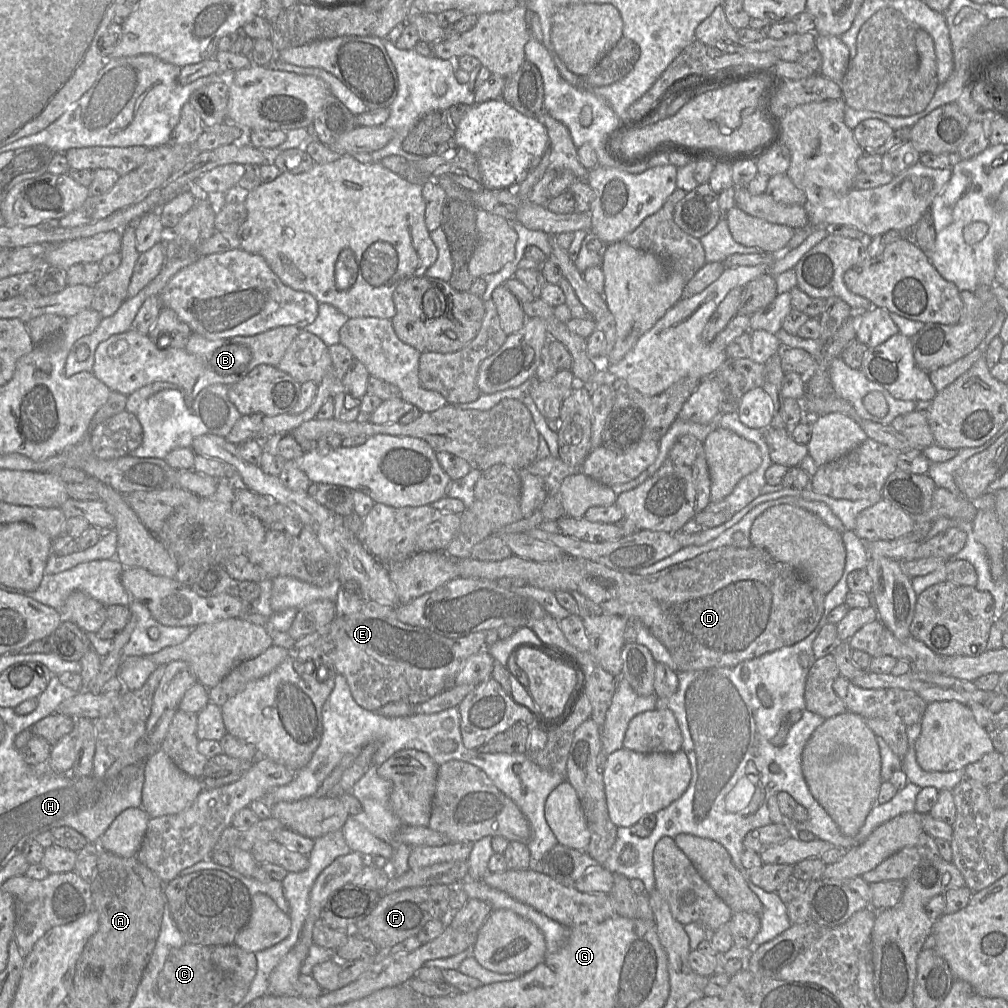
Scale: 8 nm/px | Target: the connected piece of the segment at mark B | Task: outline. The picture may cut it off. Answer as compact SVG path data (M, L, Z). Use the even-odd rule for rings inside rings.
M294 325L278 326L253 336L234 336L230 338L208 339L192 332L186 345L186 351L198 357L203 365L203 371L197 377L189 396L189 402L205 387L212 384L230 386L260 364L277 366L285 351L299 334L301 329Z

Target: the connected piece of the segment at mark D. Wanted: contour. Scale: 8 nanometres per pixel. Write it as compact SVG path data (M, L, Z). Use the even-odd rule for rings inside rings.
M753 545L748 548L723 546L645 576L621 573L570 555L549 562L532 561L517 555L499 561L451 558L458 566L458 578L496 581L503 577L521 577L536 588L568 592L577 602L581 619L601 615L638 619L667 648L680 672L734 667L765 653L792 646L814 631L824 610L823 593L812 588L791 566L775 560L767 551Z

